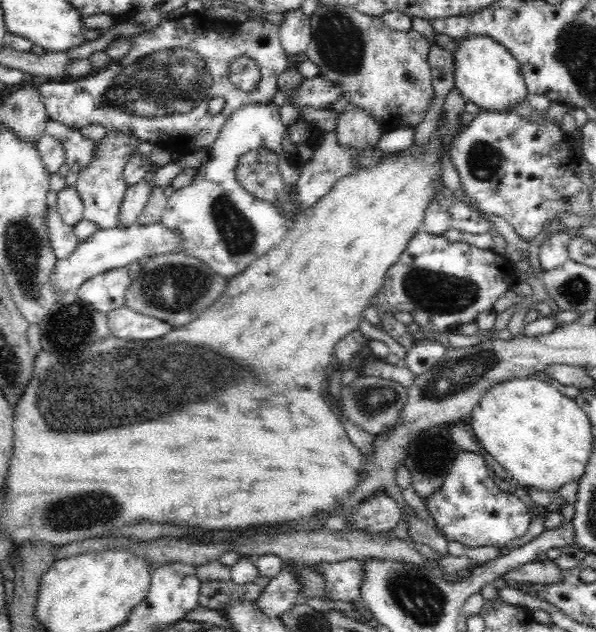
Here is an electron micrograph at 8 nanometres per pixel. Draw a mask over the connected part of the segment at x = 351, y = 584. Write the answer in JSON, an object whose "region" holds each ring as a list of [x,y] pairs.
{"region":[[[349,559],[332,564],[322,562],[317,565],[317,569],[327,579],[325,585],[327,595],[338,601],[358,603],[358,607],[360,607],[358,611],[364,609],[364,602],[360,596],[360,583],[362,583],[360,579],[363,579],[363,563],[360,563],[360,560]]]}

